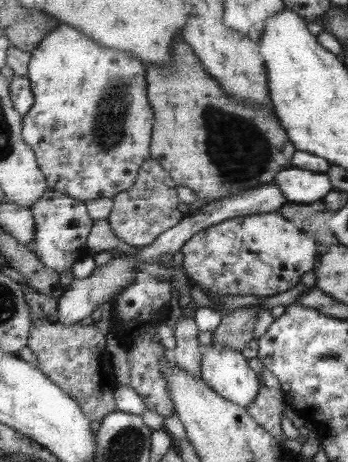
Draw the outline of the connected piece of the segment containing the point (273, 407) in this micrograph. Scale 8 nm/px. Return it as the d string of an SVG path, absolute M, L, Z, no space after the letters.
M261 384L257 395L246 410L249 416L255 419L259 426L264 427L270 434L279 438L279 444L283 444L284 436L281 433L281 414L286 406L279 389L267 388Z

